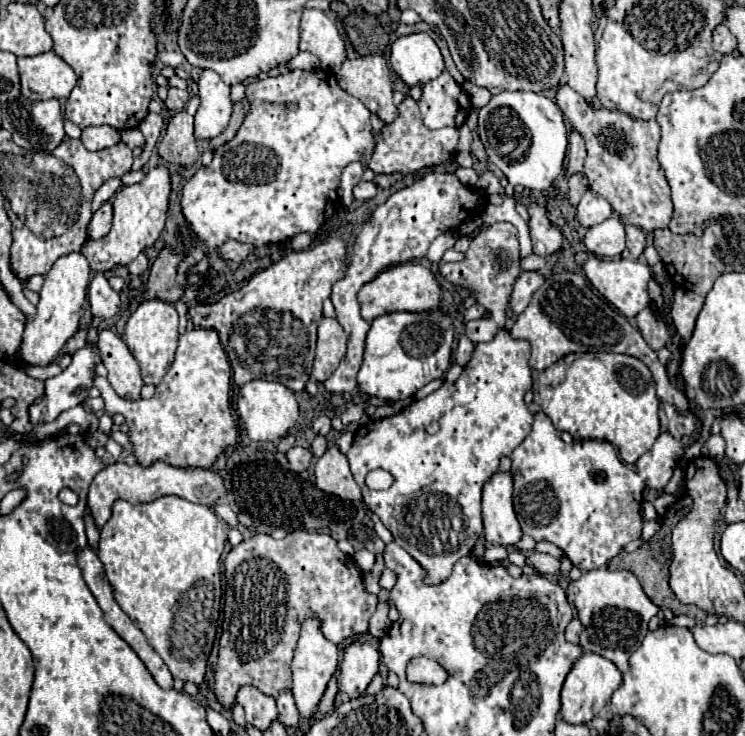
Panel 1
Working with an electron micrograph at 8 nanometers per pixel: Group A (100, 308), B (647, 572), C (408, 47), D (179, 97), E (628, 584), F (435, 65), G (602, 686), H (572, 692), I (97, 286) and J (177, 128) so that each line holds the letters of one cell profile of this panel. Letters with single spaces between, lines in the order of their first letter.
A I
B
C F
D
E
G H
J

